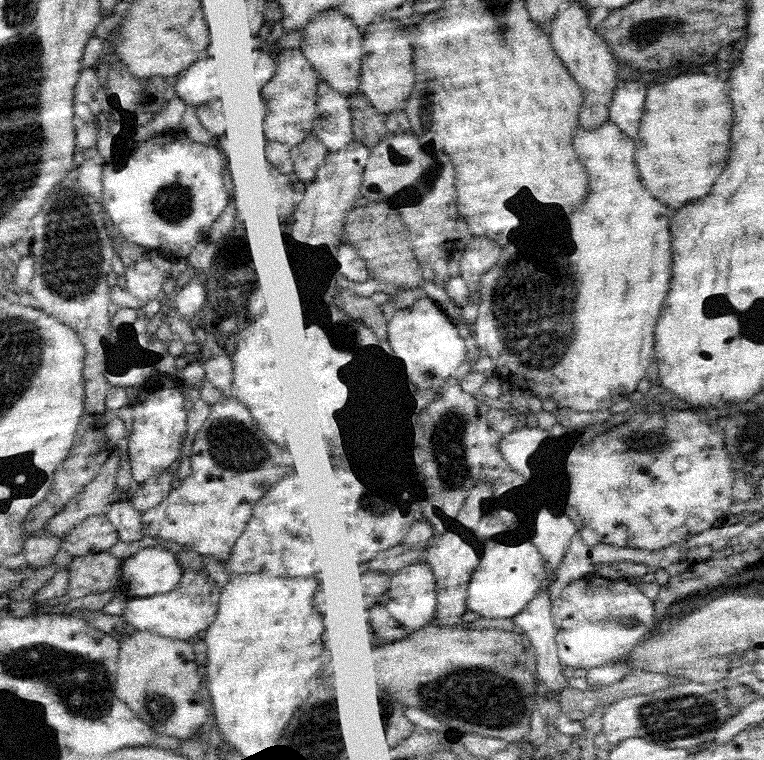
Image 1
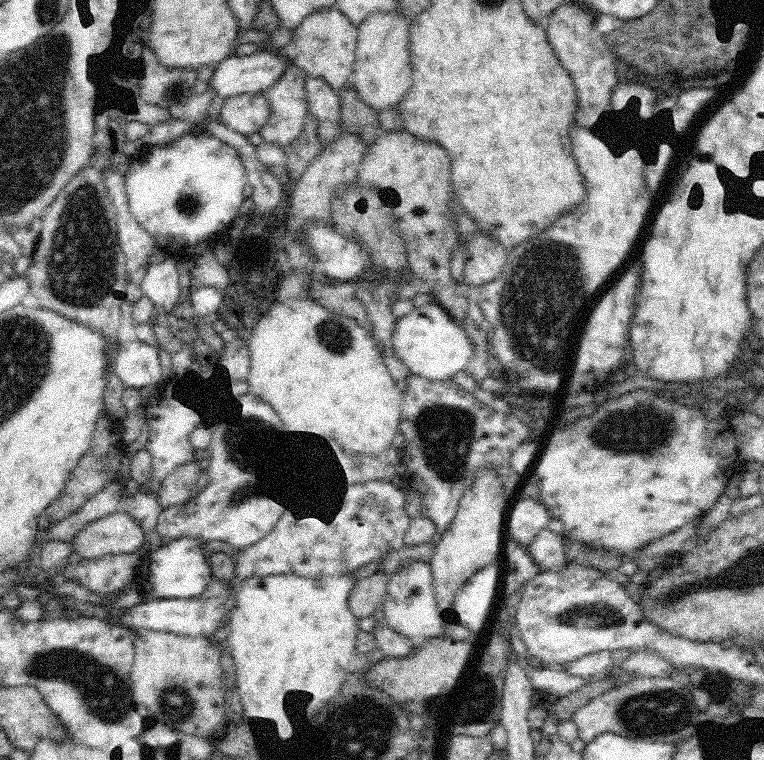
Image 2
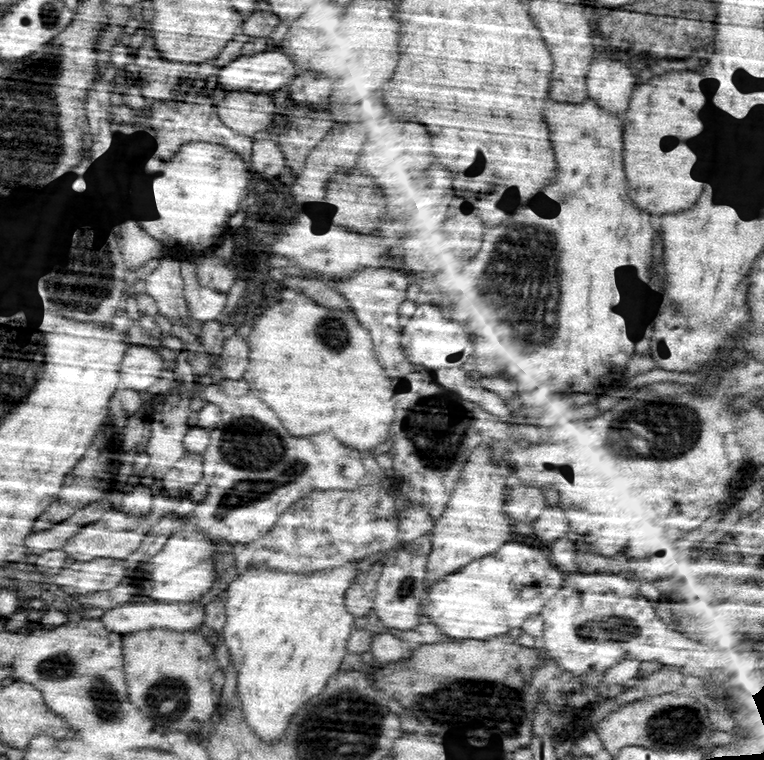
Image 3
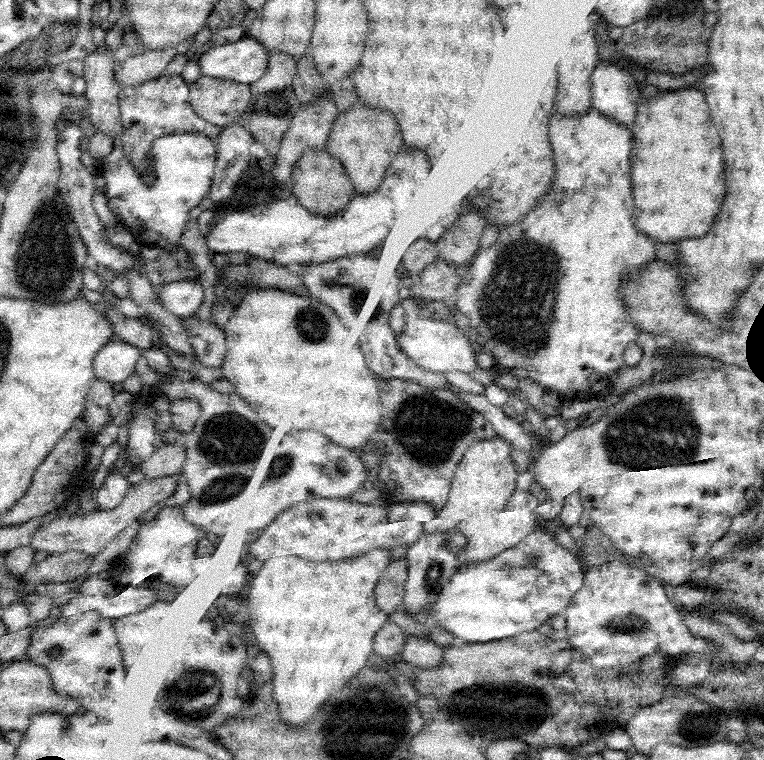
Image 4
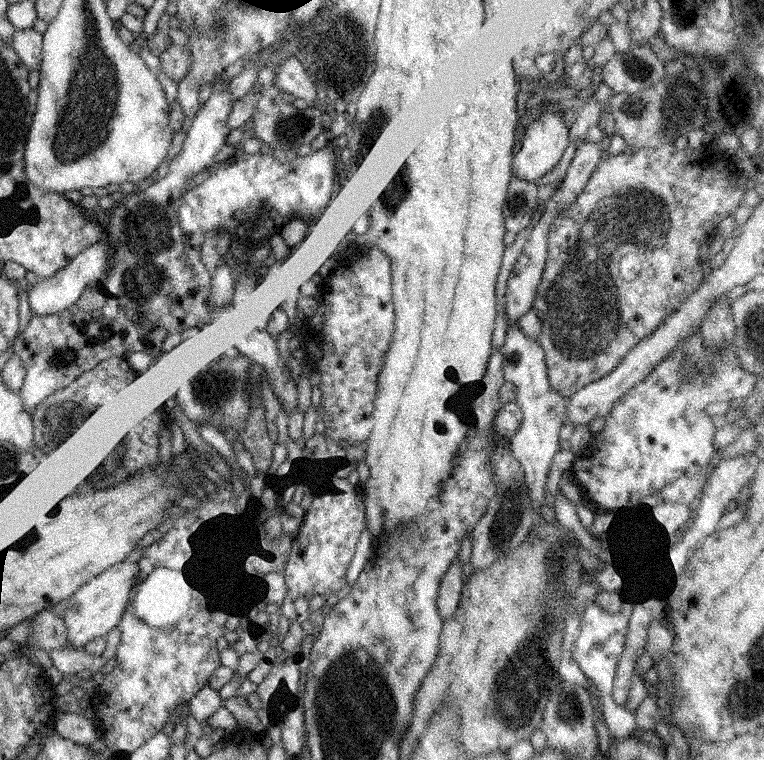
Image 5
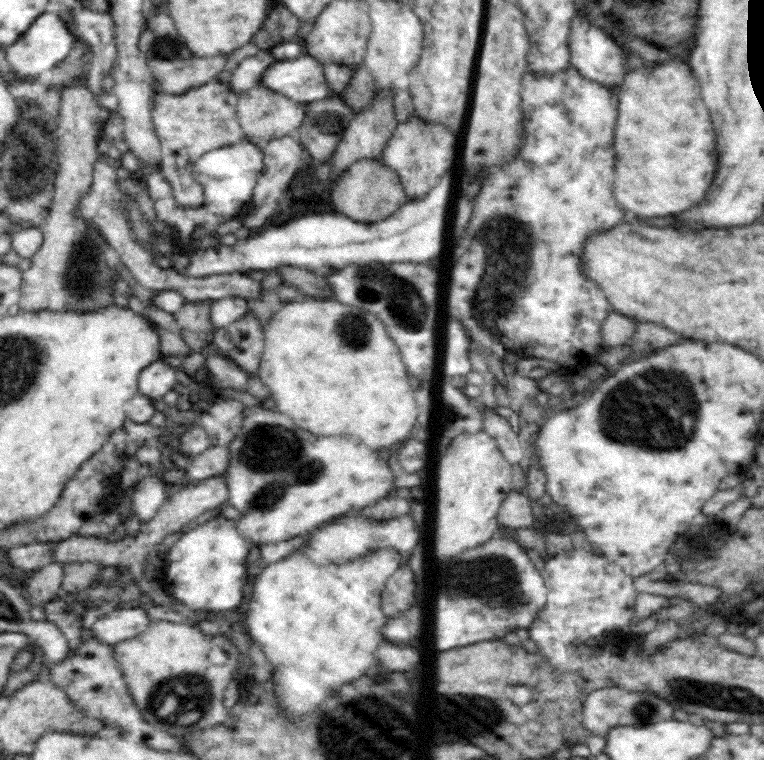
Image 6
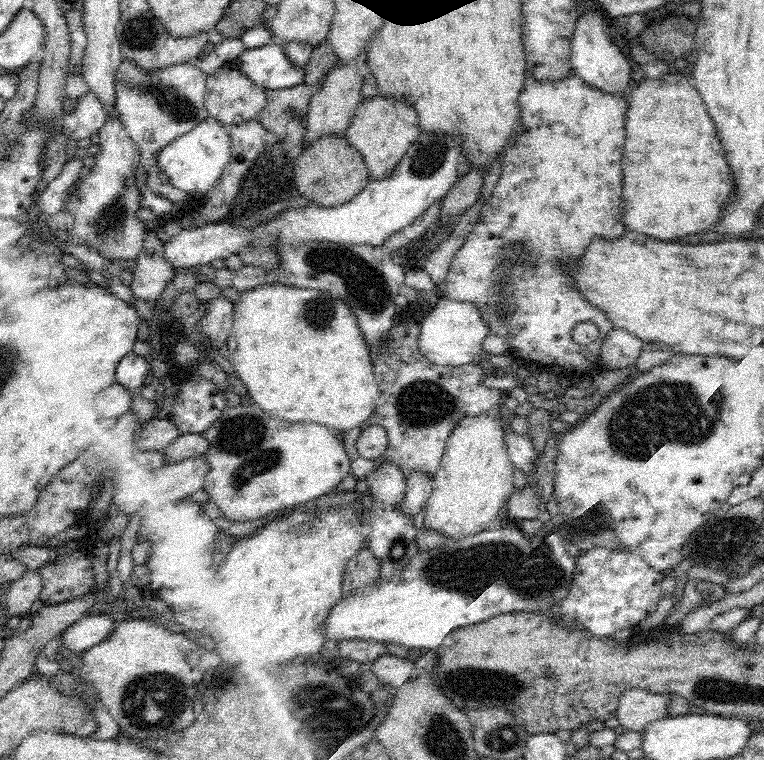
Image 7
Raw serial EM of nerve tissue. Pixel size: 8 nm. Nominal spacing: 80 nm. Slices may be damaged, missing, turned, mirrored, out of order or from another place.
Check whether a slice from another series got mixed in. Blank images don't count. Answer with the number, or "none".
5

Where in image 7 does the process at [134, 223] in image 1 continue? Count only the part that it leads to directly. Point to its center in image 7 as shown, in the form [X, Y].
[194, 162]

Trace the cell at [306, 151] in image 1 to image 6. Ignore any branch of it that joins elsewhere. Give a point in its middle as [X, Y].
[326, 123]

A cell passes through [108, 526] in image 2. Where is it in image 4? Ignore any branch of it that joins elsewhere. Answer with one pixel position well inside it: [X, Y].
[90, 532]

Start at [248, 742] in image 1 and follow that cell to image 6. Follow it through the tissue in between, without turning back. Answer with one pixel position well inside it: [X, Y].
[319, 625]

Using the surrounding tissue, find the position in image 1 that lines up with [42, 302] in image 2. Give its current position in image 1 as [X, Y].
[35, 300]

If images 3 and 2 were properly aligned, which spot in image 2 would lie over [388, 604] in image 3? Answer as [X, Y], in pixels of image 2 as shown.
[399, 605]

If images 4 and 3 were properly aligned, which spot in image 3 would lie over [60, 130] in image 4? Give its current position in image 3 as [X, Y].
[90, 138]

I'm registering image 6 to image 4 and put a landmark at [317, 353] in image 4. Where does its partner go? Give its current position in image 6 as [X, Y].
[358, 364]

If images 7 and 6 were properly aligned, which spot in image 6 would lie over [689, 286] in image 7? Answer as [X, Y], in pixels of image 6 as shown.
[683, 270]

